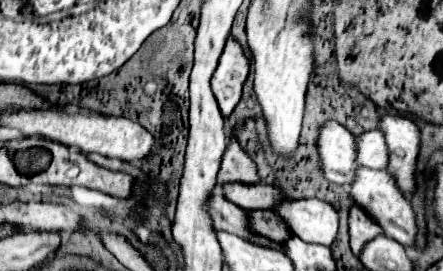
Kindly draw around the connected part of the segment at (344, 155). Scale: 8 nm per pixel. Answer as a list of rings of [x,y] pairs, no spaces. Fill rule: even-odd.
[[[330,121],[320,129],[318,149],[326,179],[340,185],[350,185],[350,179],[354,179],[354,171],[358,171],[360,167],[356,163],[356,137],[346,127]]]

